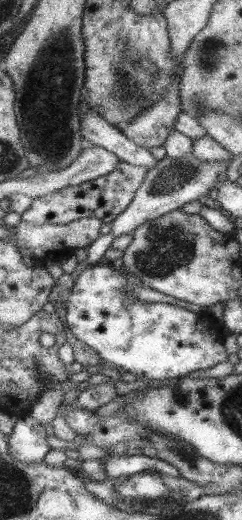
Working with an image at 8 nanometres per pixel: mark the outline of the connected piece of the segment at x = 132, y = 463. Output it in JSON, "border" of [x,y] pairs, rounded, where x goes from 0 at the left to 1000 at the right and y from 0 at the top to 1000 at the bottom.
{"border":[[[591,871],[579,875],[537,875],[533,879],[521,875],[455,877],[430,890],[430,900],[450,919],[479,919],[483,915],[537,917],[562,910],[657,910],[707,917],[748,915],[740,904],[690,890],[690,887],[607,879]]]}

